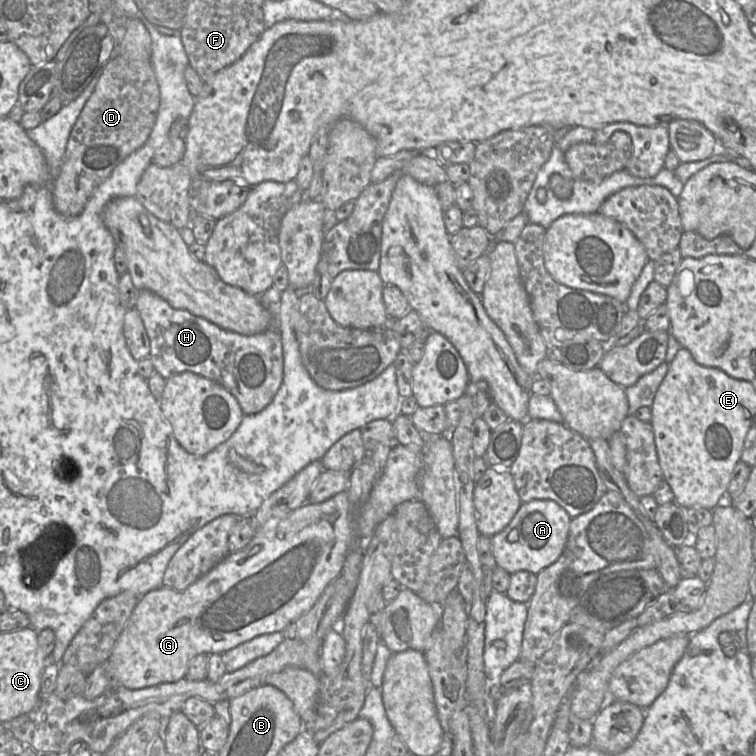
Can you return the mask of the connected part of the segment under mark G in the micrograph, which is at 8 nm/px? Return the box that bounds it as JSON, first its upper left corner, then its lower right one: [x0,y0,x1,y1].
[108,443,421,689]

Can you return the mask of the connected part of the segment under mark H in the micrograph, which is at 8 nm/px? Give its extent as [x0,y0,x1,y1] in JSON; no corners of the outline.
[135,290,283,415]

